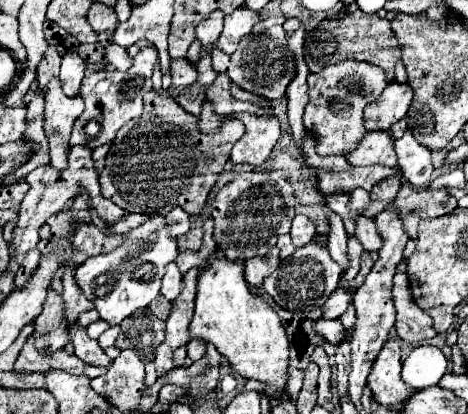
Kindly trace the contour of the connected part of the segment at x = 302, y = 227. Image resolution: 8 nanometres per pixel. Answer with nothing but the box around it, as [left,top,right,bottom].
[290,214,316,248]

